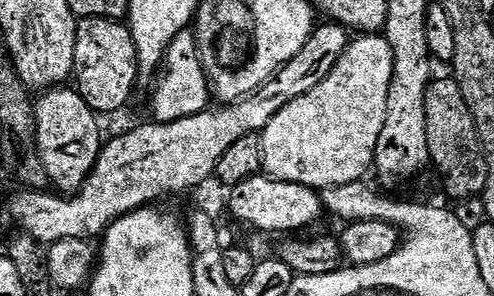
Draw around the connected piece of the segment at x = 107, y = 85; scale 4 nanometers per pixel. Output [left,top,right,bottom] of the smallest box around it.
[72,18,138,114]

